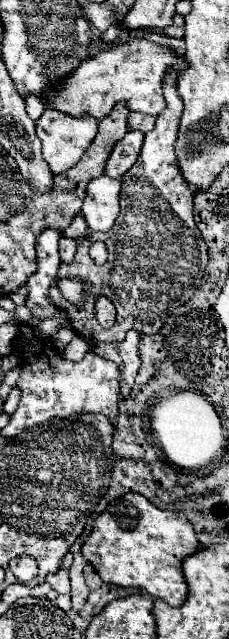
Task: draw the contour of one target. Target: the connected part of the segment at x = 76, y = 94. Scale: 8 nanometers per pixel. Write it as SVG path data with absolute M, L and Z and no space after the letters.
M132 39L130 43L116 45L80 63L80 67L66 77L60 87L48 89L48 107L70 117L92 115L94 119L102 119L118 101L128 101L132 111L158 115L166 107L162 97L162 81L170 69L184 71L188 69L188 63L176 57L172 47L156 45L148 39Z

